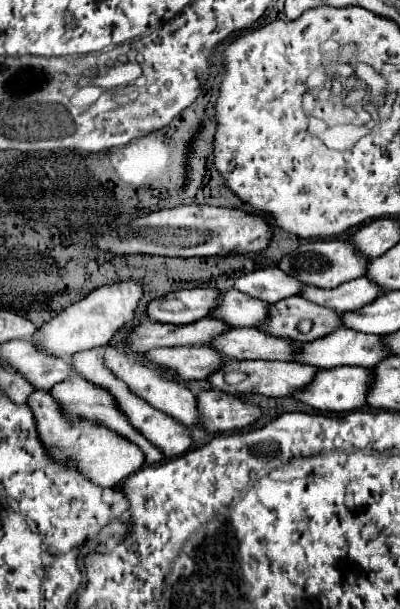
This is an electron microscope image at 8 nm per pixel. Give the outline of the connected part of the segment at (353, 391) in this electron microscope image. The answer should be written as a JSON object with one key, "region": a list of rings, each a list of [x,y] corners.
{"region":[[[363,367],[321,369],[313,383],[295,395],[295,399],[319,411],[357,411],[367,407],[367,395],[375,373]]]}

